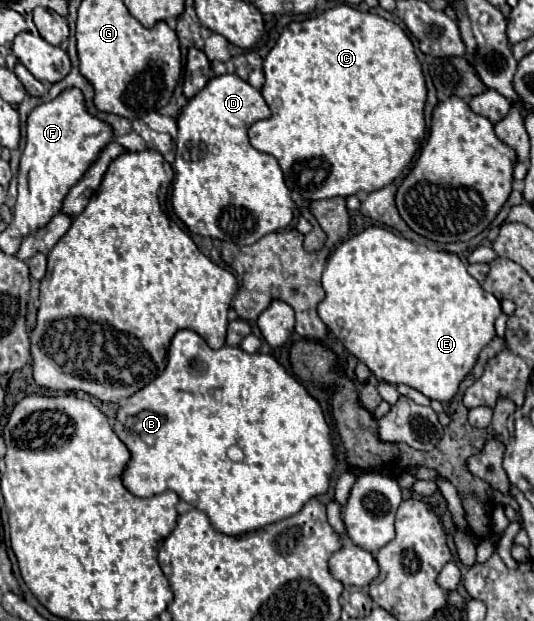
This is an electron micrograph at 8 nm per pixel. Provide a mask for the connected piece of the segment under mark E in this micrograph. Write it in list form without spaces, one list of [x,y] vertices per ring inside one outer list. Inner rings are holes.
[[[370,226],[364,232],[352,236],[350,240],[342,242],[334,254],[330,256],[324,272],[322,272],[322,286],[326,290],[326,298],[318,304],[318,316],[322,318],[322,322],[332,330],[332,334],[346,346],[348,352],[352,352],[360,362],[364,362],[378,380],[388,382],[388,384],[408,384],[416,390],[420,390],[424,396],[428,396],[430,400],[440,400],[440,402],[450,402],[454,398],[454,394],[458,392],[460,382],[466,378],[466,374],[474,368],[480,350],[496,336],[494,332],[494,320],[502,314],[500,302],[496,300],[494,294],[486,292],[466,270],[464,262],[450,252],[442,252],[442,250],[430,250],[422,244],[416,244],[412,240],[406,240],[404,236],[398,236],[382,226]]]

